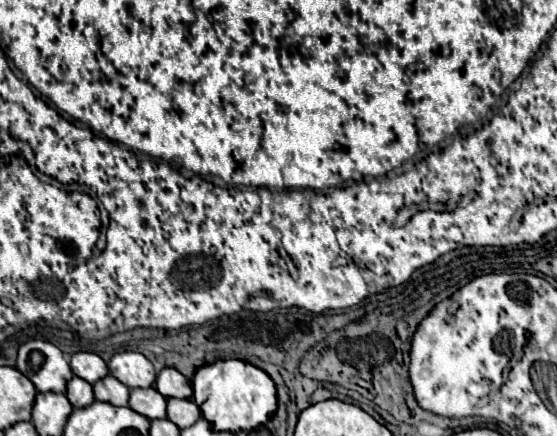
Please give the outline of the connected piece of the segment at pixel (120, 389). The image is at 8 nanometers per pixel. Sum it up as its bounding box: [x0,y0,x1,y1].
[94,376,130,406]

